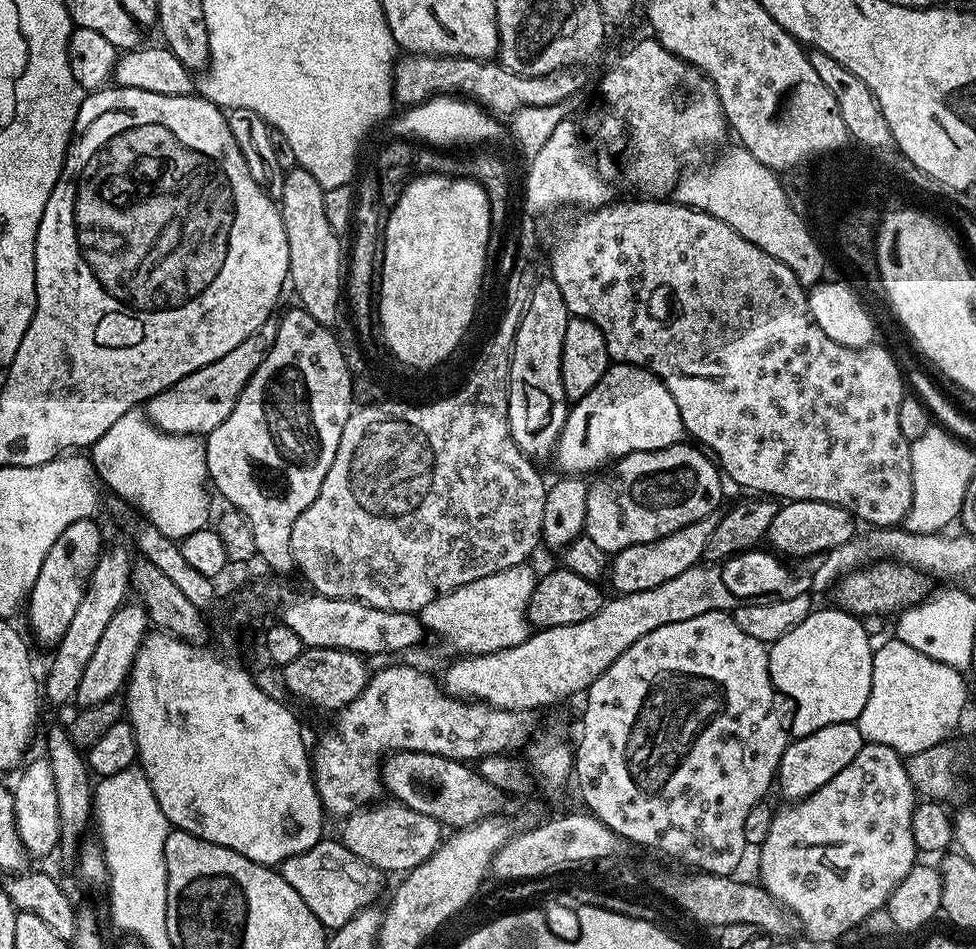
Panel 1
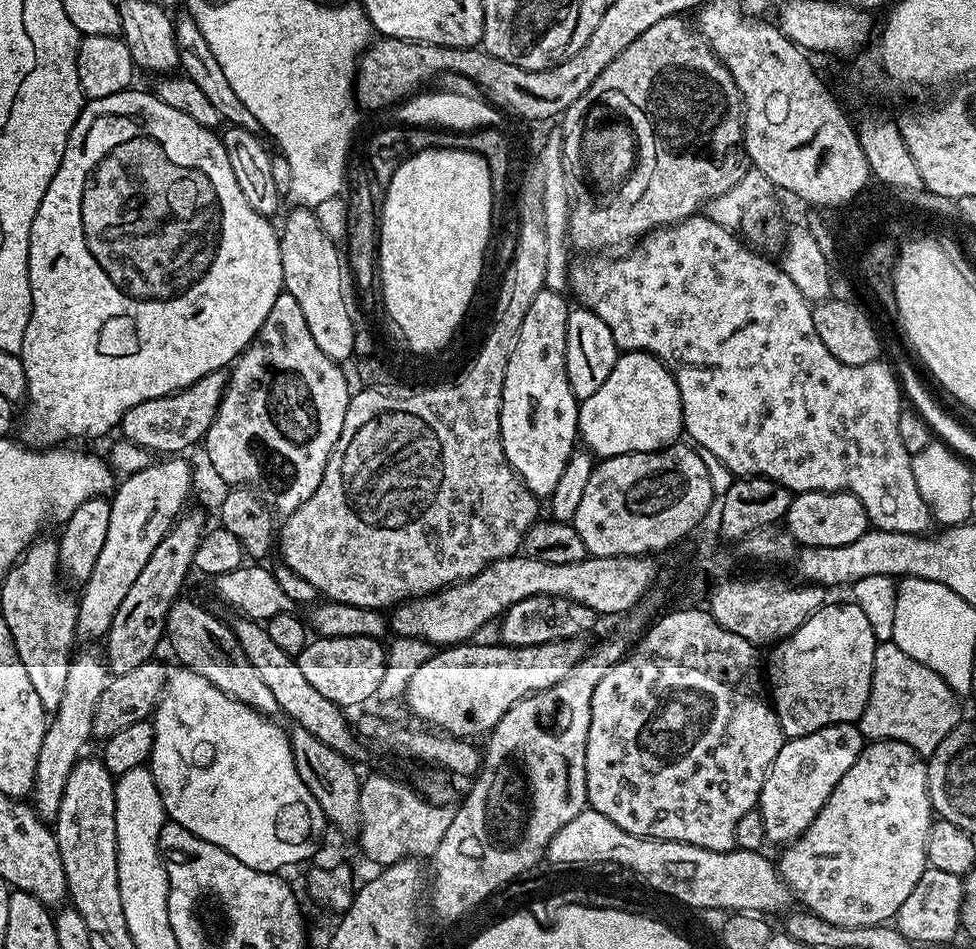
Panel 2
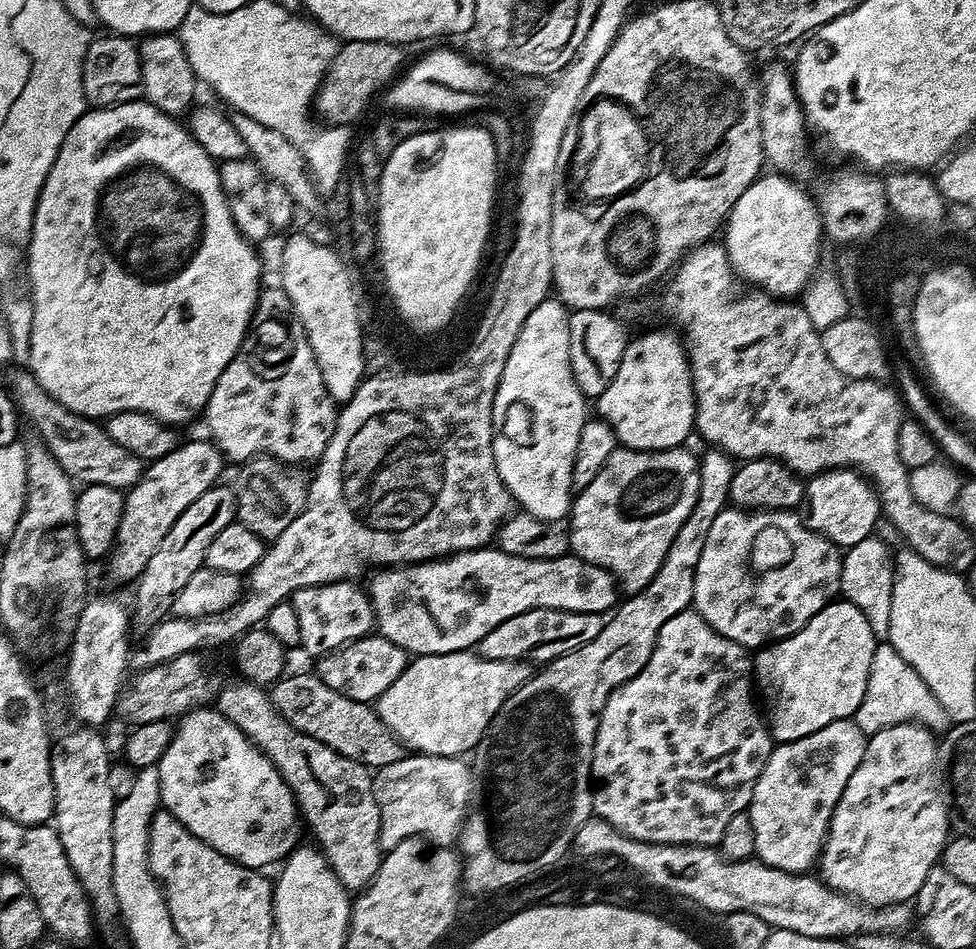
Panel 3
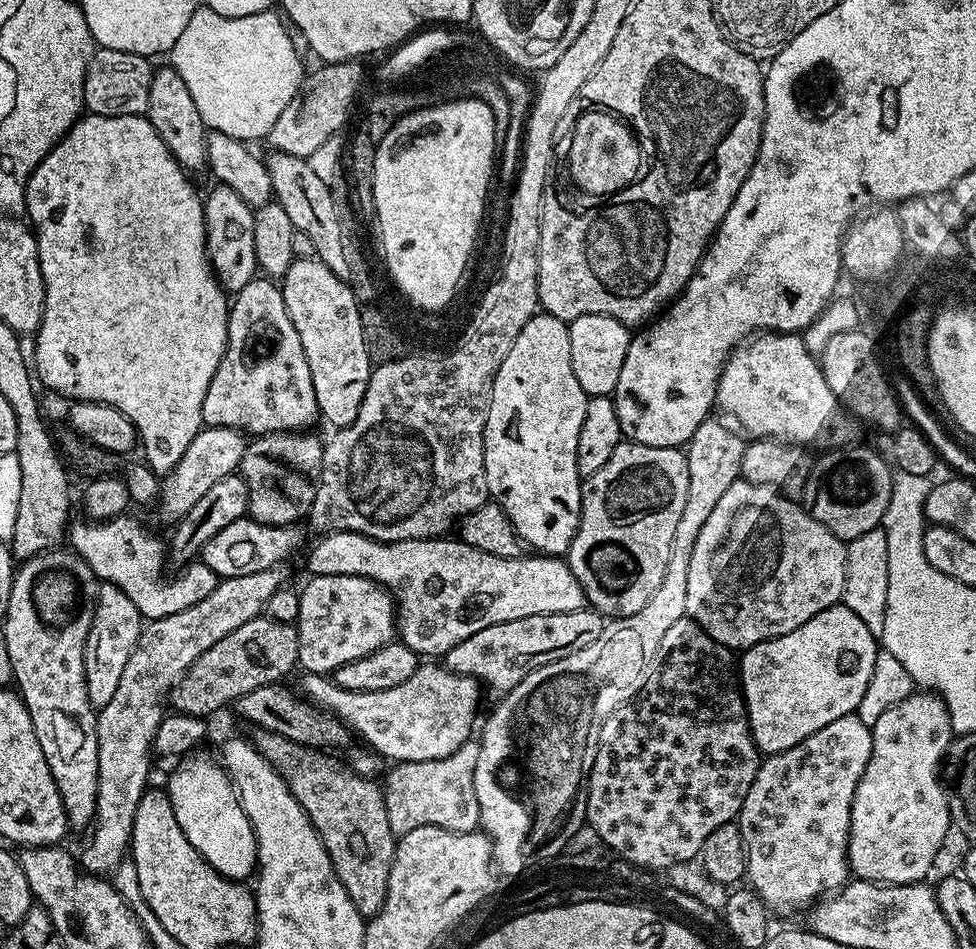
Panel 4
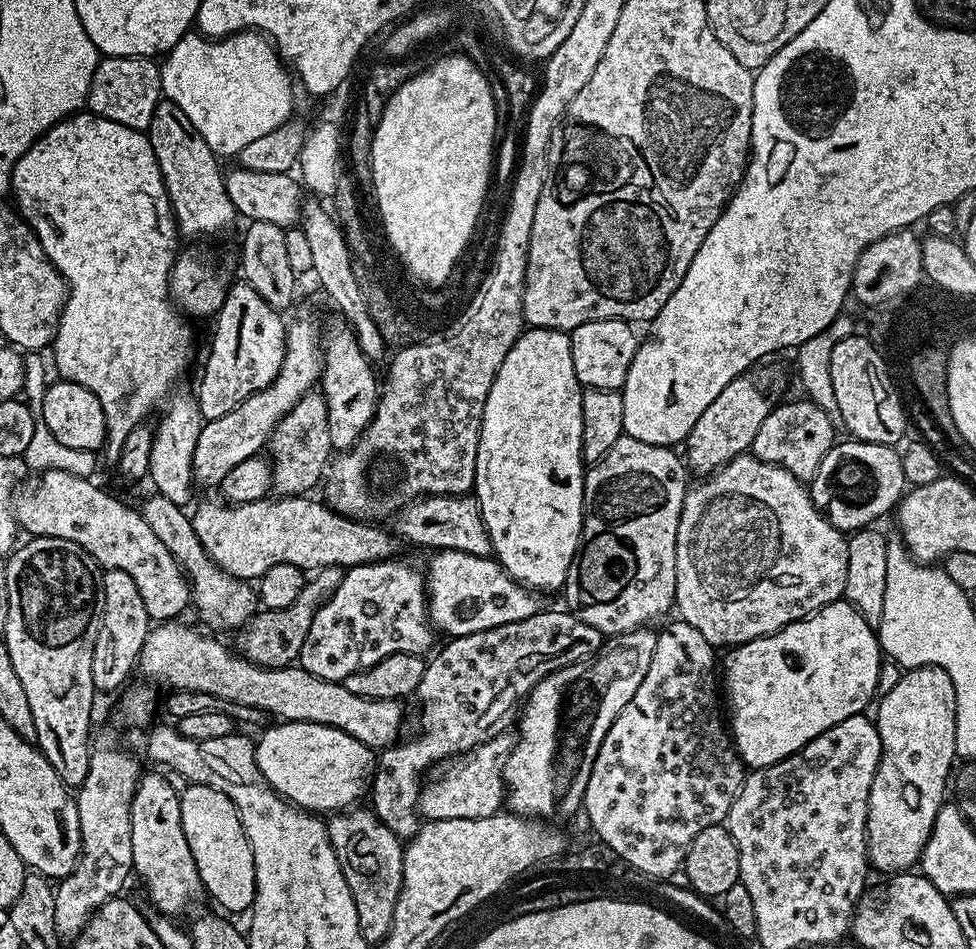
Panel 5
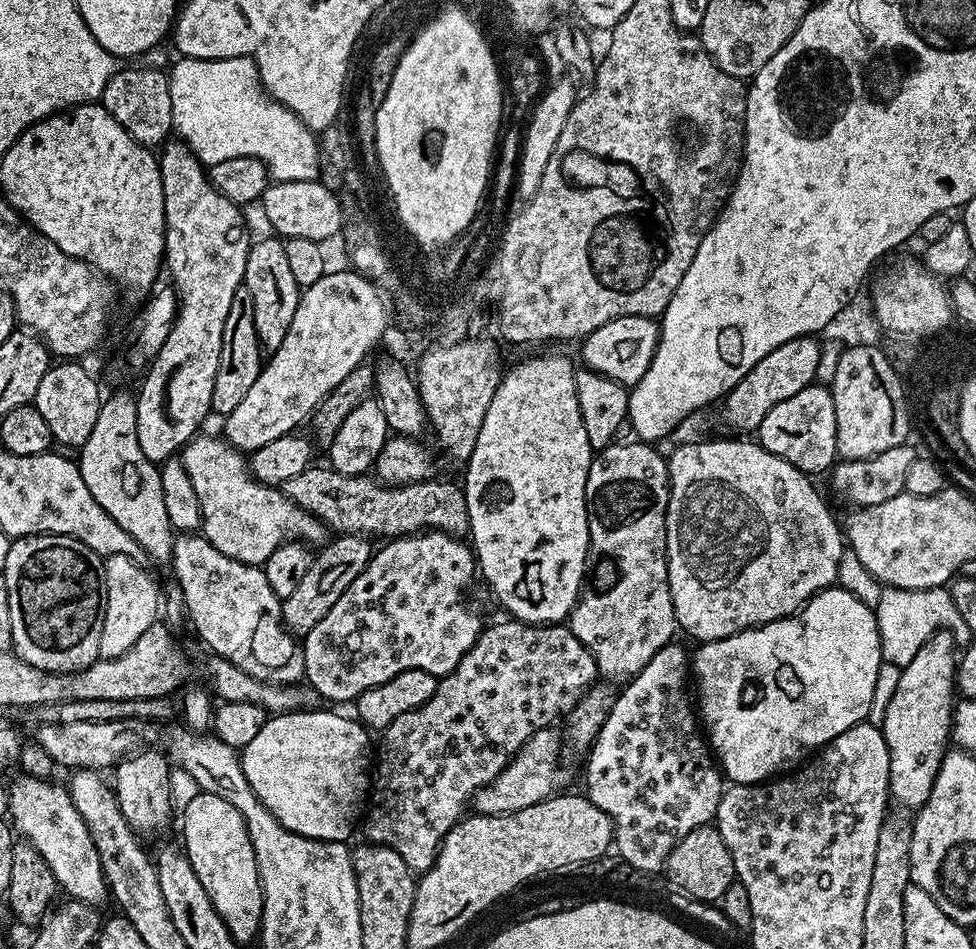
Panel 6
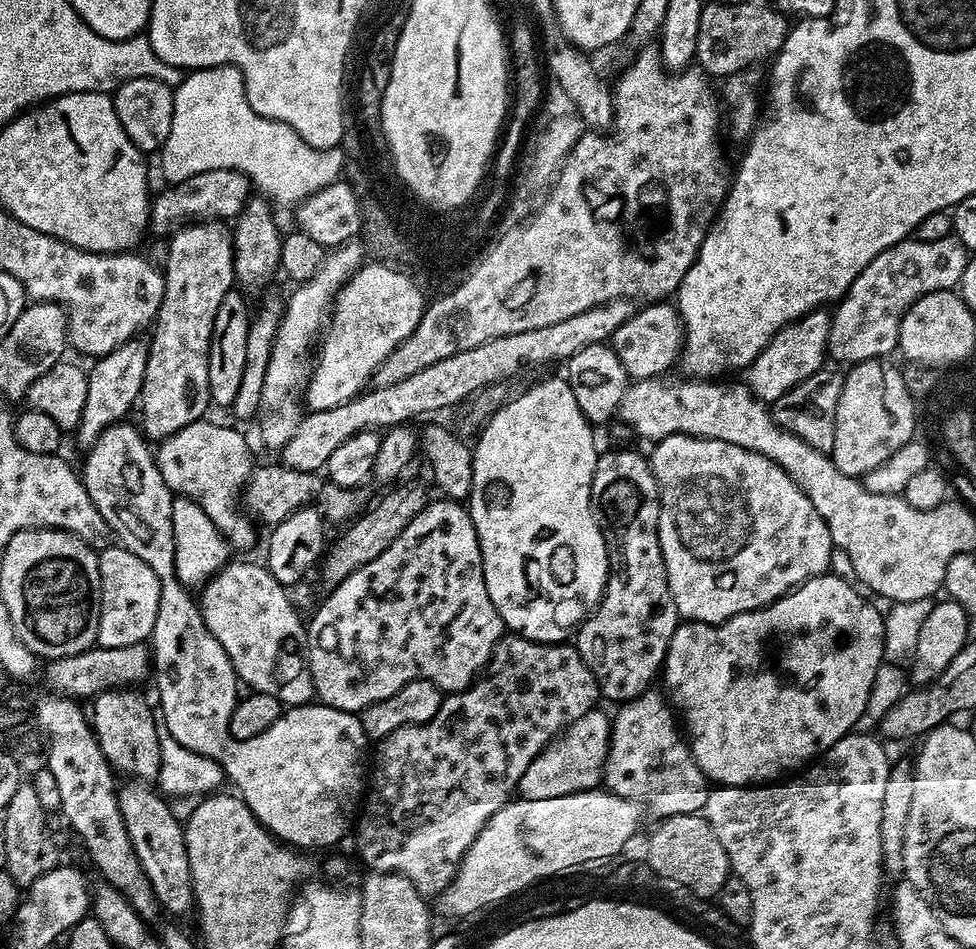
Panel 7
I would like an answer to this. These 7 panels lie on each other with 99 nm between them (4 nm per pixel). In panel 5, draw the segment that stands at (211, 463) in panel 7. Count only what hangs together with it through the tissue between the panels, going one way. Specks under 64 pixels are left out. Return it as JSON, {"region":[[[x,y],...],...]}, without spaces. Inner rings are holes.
{"region":[[[307,495],[302,496],[282,496],[279,498],[265,498],[259,500],[258,502],[246,502],[245,504],[233,504],[229,506],[227,503],[219,502],[220,504],[215,504],[214,501],[208,500],[196,513],[191,513],[192,524],[194,530],[197,531],[198,539],[202,542],[202,546],[205,547],[206,554],[209,555],[217,565],[222,569],[222,571],[228,572],[232,576],[236,576],[240,580],[245,580],[247,582],[255,581],[262,574],[266,574],[266,570],[270,570],[270,566],[278,566],[279,564],[293,564],[299,568],[305,570],[315,570],[317,568],[342,568],[349,569],[354,566],[362,566],[363,564],[376,564],[379,560],[391,560],[393,558],[399,557],[401,555],[400,547],[402,547],[402,541],[395,532],[389,530],[387,527],[375,528],[375,523],[365,522],[363,520],[352,520],[348,516],[340,516],[333,510],[329,508],[327,503],[321,502],[320,504],[316,500],[308,500]]]}

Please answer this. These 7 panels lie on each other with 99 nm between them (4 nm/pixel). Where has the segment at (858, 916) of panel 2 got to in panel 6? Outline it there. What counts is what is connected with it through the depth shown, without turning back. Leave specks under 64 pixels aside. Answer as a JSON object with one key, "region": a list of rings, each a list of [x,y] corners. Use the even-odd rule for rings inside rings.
{"region":[[[939,630],[933,633],[909,664],[900,669],[898,687],[894,690],[894,698],[890,698],[890,706],[886,706],[886,718],[882,725],[886,746],[890,750],[888,795],[893,805],[901,804],[904,808],[919,810],[926,802],[926,798],[930,796],[934,778],[939,772],[939,766],[950,744],[954,697],[958,692],[956,686],[957,652],[958,643],[955,637],[949,631]]]}

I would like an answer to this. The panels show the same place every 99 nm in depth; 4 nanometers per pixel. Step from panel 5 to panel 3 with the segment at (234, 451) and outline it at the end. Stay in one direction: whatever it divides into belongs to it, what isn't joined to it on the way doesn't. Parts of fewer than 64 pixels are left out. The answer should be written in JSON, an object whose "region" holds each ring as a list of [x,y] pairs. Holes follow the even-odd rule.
{"region":[[[204,440],[181,443],[162,458],[151,461],[143,469],[141,479],[127,489],[122,522],[118,522],[116,543],[106,560],[109,570],[118,579],[135,582],[142,574],[146,562],[150,562],[154,550],[158,550],[162,538],[166,538],[166,530],[170,530],[170,526],[178,522],[178,514],[182,514],[182,510],[186,510],[190,502],[206,494],[206,490],[213,488],[219,481],[216,479],[226,467],[226,461],[215,444]]]}

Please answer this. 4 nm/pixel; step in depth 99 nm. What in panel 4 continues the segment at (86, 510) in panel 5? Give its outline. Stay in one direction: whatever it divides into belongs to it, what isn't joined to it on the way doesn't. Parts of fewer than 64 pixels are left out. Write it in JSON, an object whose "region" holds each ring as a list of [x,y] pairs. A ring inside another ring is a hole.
{"region":[[[132,514],[116,516],[113,520],[101,520],[99,522],[83,522],[84,524],[73,523],[66,533],[67,543],[71,551],[78,553],[94,570],[96,579],[105,583],[118,586],[130,602],[139,610],[141,617],[145,621],[166,618],[170,614],[178,614],[178,610],[187,610],[189,606],[195,606],[197,602],[202,602],[210,590],[214,590],[218,583],[218,577],[210,566],[203,562],[189,562],[179,569],[180,572],[173,580],[164,577],[164,560],[166,564],[166,544],[159,540],[148,528],[143,528]]]}

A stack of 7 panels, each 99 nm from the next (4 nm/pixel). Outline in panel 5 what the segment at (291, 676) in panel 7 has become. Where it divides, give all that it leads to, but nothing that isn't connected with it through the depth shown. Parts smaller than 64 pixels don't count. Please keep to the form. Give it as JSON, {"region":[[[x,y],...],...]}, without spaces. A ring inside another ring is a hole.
{"region":[[[154,492],[140,506],[144,521],[150,530],[154,531],[166,548],[170,550],[175,560],[179,562],[188,577],[192,588],[192,604],[199,611],[199,616],[214,628],[243,627],[248,620],[255,615],[258,608],[258,594],[251,583],[240,580],[236,576],[222,571],[220,567],[206,554],[205,547],[198,539],[197,531],[194,530],[191,517],[187,511],[172,499]]]}

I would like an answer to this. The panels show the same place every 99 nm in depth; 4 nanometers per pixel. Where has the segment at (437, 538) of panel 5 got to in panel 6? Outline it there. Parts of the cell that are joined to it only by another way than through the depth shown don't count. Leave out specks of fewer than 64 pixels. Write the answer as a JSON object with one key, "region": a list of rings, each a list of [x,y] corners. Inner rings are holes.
{"region":[[[310,466],[302,470],[302,474],[290,478],[290,482],[282,485],[282,491],[302,506],[302,510],[317,516],[333,533],[399,538],[425,530],[439,530],[457,538],[469,535],[466,498],[459,483],[433,478],[417,484],[389,486],[368,474],[347,476],[338,474],[331,466],[316,467]]]}

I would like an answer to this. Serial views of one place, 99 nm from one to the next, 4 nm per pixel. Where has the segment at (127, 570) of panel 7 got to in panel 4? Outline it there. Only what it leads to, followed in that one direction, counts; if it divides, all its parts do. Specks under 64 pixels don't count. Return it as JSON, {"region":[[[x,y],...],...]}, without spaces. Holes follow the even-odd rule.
{"region":[[[101,583],[100,593],[96,599],[94,622],[90,626],[90,634],[84,647],[84,673],[86,674],[86,694],[93,708],[99,710],[110,702],[114,689],[122,678],[122,669],[134,650],[140,637],[142,617],[139,610],[118,590],[118,586]]]}

